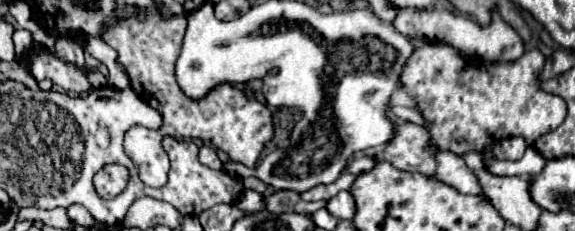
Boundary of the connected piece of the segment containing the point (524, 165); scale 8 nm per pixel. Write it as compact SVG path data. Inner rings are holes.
M528 146L522 159L517 162L499 161L491 151L483 154L483 160L488 171L492 171L492 175L520 175L522 179L538 175L546 165L546 159L533 146Z

